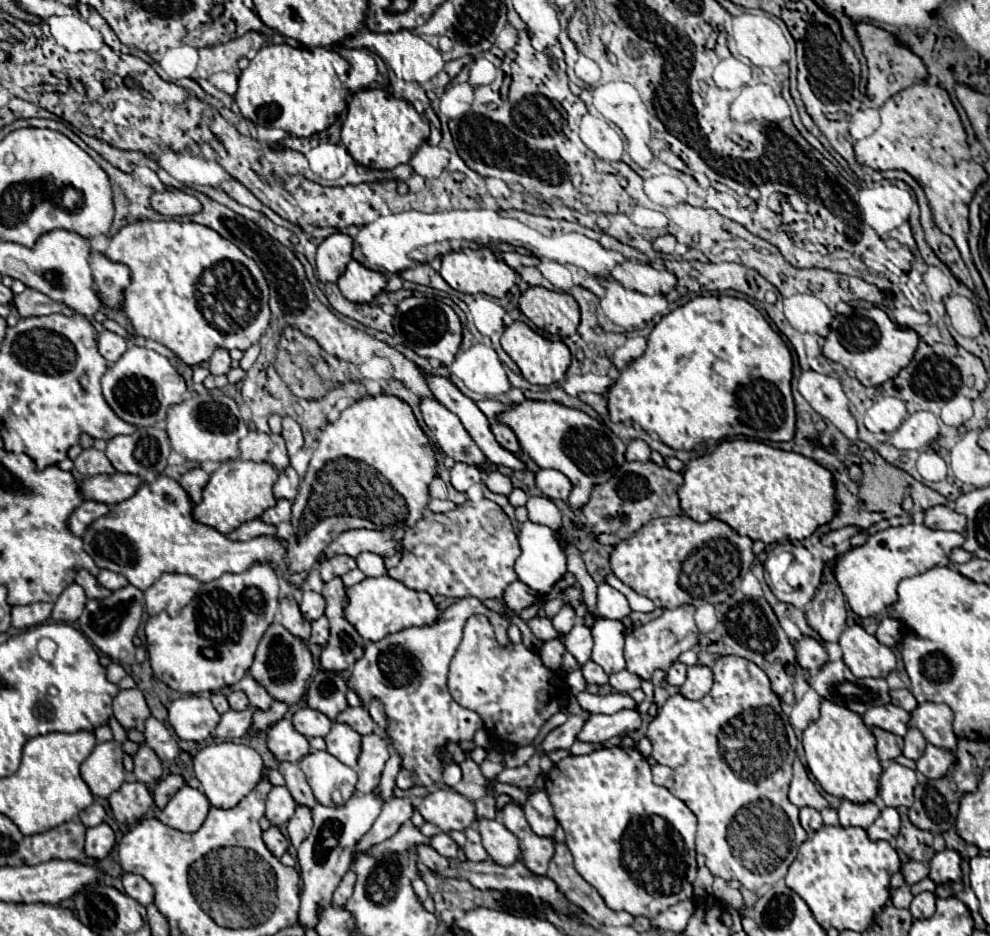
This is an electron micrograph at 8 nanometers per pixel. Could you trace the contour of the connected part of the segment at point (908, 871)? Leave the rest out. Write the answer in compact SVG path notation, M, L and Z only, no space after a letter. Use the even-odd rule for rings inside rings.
M909 861L909 863L903 865L903 869L901 869L907 885L913 885L913 883L919 883L921 879L925 879L925 877L927 877L927 871L929 871L929 869L927 869L923 863L917 863L917 861Z

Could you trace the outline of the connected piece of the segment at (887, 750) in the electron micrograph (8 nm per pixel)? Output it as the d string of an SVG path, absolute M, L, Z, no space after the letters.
M873 727L871 731L877 739L877 755L883 763L887 763L891 759L897 759L901 755L901 749L903 749L903 739L901 737L891 735L889 731L883 731L879 727Z

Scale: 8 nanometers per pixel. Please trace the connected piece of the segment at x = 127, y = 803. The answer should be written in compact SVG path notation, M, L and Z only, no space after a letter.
M125 781L121 789L109 795L109 805L117 823L135 825L145 817L145 813L153 805L153 797L145 783Z

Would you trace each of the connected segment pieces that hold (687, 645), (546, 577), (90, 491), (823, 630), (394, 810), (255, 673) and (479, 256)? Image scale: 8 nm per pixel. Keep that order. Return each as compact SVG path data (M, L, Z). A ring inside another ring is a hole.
M681 605L675 609L665 609L657 619L653 619L651 623L645 623L643 627L637 629L629 629L625 633L625 661L627 661L627 671L639 675L641 679L649 681L651 673L655 669L669 669L673 661L677 661L677 657L695 647L699 643L699 629L695 625L693 619L693 607L691 605Z
M527 519L519 531L519 543L521 543L521 555L515 561L515 573L517 573L519 581L527 583L529 587L533 587L539 593L549 593L553 589L555 581L563 573L567 573L567 557L565 557L563 549L559 547L557 539L553 537L553 531L547 525L531 523Z
M113 473L113 475L95 475L87 477L81 481L81 491L85 499L101 501L107 505L117 505L129 497L143 485L145 481L139 479L139 475L123 475L123 473Z
M823 583L807 611L807 623L821 635L823 641L837 641L845 629L847 609L845 595L837 583Z
M387 799L381 807L379 817L375 819L373 827L367 831L367 835L363 835L363 839L355 845L355 855L359 857L361 853L365 853L369 847L379 845L383 841L387 841L389 837L393 837L397 833L397 829L407 823L411 819L413 813L413 805L411 799Z
M271 623L269 629L265 631L263 639L259 641L255 661L249 667L249 675L261 687L267 689L267 693L271 695L273 701L283 701L289 707L293 707L303 699L303 695L307 691L309 677L313 675L313 657L311 657L309 649L297 637L293 637L281 623Z
M491 249L451 251L443 257L443 267L439 273L455 291L469 293L469 295L485 293L491 297L503 297L515 285L515 277L517 277L517 273L505 261L497 259L497 253Z

